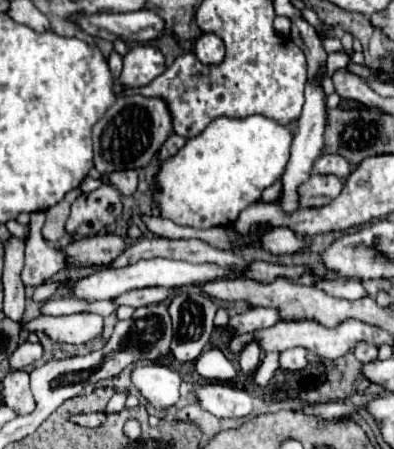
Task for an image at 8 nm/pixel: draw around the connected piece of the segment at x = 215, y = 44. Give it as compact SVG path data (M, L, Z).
M203 33L197 41L195 41L195 55L199 57L201 63L205 65L219 65L225 57L225 47L223 41L217 35L211 33Z

